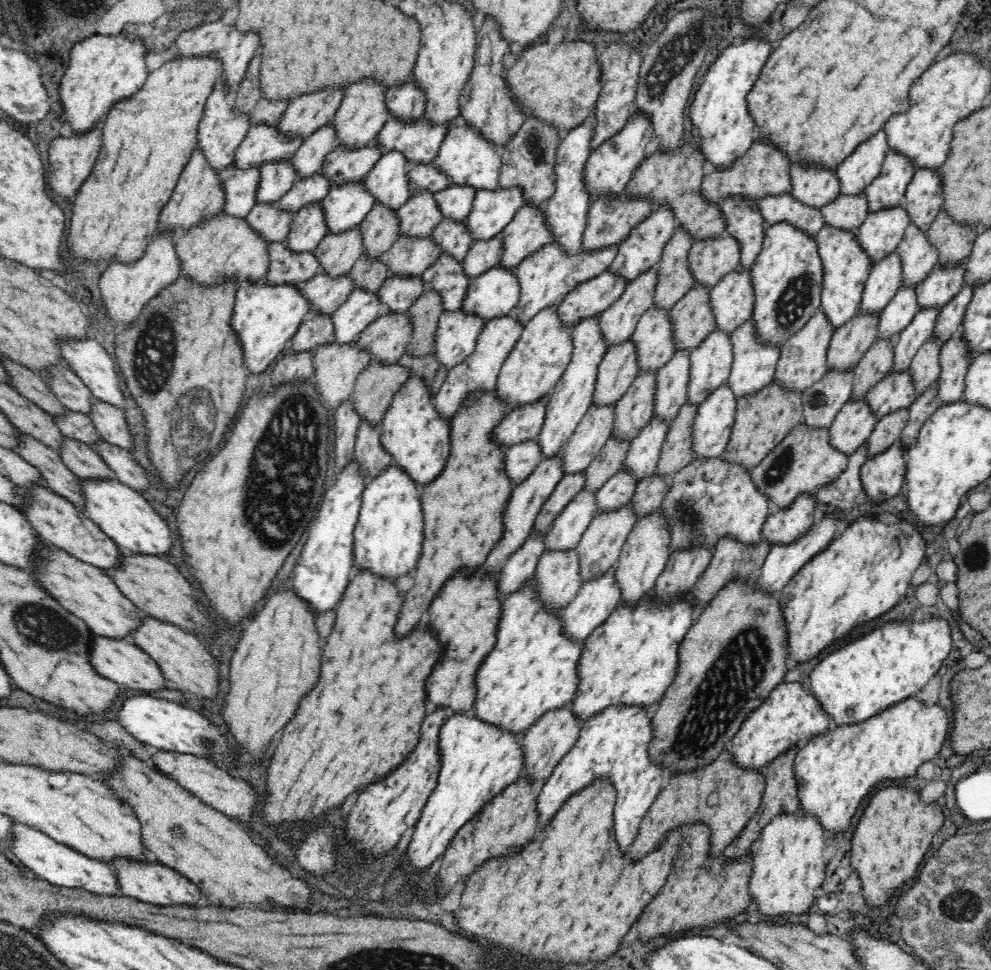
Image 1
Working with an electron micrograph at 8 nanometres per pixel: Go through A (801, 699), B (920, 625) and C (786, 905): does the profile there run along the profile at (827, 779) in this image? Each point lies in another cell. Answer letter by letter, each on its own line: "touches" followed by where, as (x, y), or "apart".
A: touches (815, 736)
B: touches (873, 715)
C: touches (813, 818)

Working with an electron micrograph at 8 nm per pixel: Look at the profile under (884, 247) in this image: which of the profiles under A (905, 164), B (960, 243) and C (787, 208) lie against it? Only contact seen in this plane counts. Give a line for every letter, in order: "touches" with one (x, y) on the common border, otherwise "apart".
A: touches (885, 208)
B: apart
C: apart

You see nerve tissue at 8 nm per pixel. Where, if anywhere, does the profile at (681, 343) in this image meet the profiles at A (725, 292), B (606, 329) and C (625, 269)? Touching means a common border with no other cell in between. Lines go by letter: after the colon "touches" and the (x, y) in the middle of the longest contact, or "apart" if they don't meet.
A: touches (711, 310)
B: apart
C: apart

